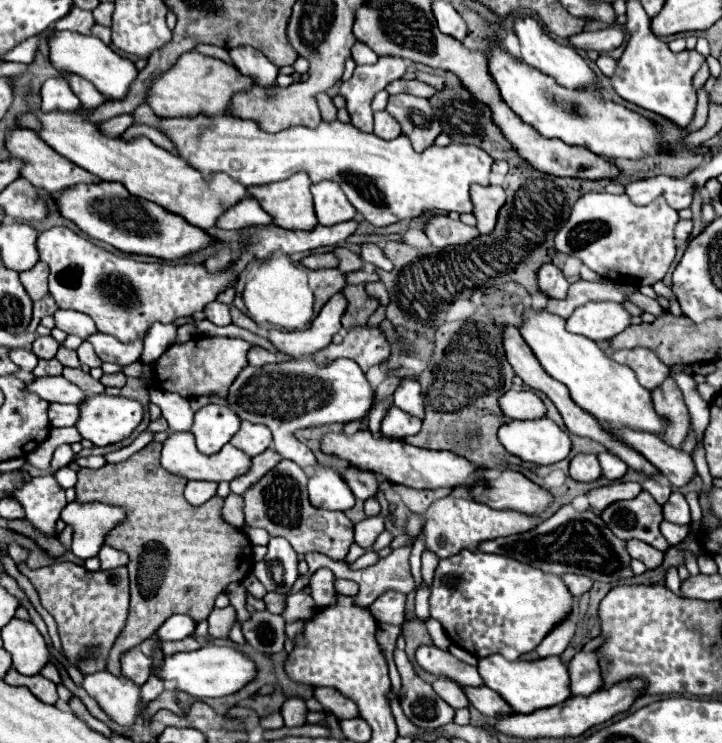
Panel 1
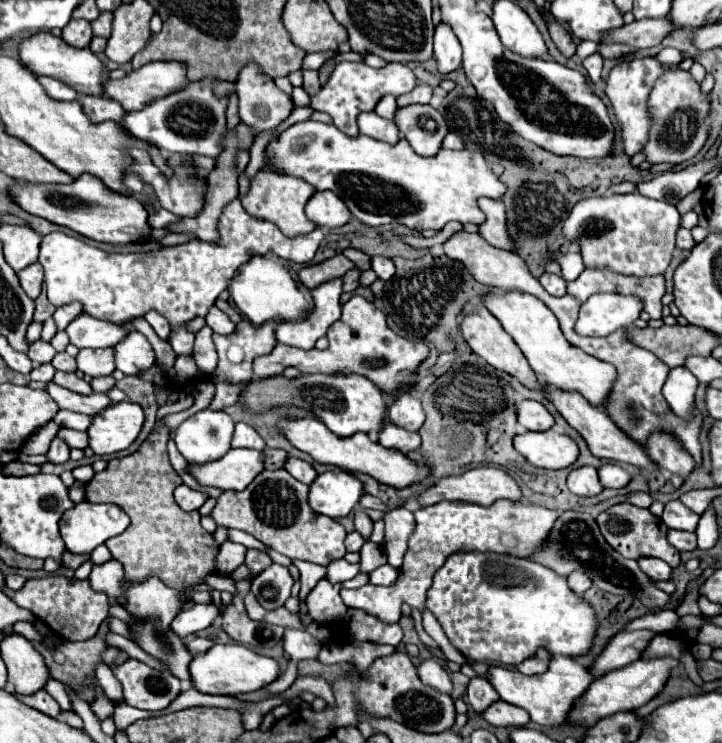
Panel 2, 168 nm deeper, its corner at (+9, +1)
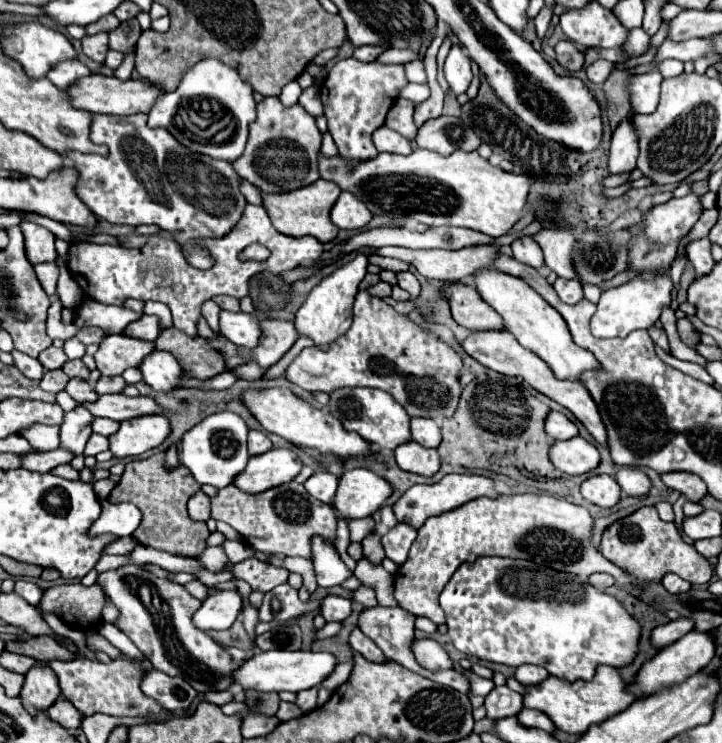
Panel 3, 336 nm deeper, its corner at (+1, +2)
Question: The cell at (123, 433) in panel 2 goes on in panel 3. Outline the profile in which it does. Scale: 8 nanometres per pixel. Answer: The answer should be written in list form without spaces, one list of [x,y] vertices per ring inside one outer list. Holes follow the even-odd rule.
[[[139,416],[121,422],[121,428],[109,436],[109,450],[117,458],[139,456],[157,448],[171,434],[171,424],[165,416]]]

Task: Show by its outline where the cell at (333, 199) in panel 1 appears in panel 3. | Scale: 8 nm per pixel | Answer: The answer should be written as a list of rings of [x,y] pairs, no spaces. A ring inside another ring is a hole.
[[[341,192],[339,200],[331,210],[331,222],[343,230],[359,230],[369,224],[373,214],[367,210],[365,202],[351,196],[349,192]]]

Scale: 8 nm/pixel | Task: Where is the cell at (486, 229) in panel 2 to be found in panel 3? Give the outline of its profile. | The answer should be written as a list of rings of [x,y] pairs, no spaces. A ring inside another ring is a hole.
[[[525,236],[525,238],[519,238],[517,242],[511,244],[511,250],[513,250],[513,258],[523,262],[523,264],[529,264],[533,266],[535,270],[543,268],[545,262],[543,262],[543,252],[541,248],[533,242],[533,238]]]

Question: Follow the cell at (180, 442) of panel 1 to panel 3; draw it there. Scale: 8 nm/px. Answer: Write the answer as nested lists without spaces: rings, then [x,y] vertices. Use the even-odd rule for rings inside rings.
[[[273,448],[261,456],[251,456],[247,470],[235,478],[235,486],[243,492],[263,492],[295,480],[301,468],[303,464],[293,450]]]

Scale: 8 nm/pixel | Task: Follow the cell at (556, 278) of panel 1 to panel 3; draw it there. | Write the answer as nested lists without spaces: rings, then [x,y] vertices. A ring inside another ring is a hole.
[[[557,278],[557,282],[553,286],[555,286],[555,292],[559,294],[559,298],[567,304],[577,304],[579,300],[583,300],[583,286],[579,280]]]

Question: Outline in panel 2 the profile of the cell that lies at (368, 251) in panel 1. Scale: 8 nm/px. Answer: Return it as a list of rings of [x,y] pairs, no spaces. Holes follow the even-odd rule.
[[[373,255],[373,257],[371,257],[371,269],[377,273],[377,277],[379,277],[381,281],[391,279],[393,273],[395,273],[393,261],[391,261],[389,257],[383,257],[383,255]]]

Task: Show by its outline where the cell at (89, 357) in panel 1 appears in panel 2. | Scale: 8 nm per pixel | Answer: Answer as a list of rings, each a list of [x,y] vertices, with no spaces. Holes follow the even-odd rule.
[[[79,349],[77,367],[91,377],[111,375],[115,369],[111,349]]]

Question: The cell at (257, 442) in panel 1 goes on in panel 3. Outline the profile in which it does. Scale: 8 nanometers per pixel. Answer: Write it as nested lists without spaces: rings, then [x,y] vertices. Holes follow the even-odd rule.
[[[257,430],[249,432],[249,454],[251,456],[265,454],[271,448],[273,448],[273,444],[271,444],[271,440],[263,432],[257,432]]]

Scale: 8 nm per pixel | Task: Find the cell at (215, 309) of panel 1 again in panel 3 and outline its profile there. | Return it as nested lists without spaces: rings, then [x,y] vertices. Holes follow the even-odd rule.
[[[221,312],[221,334],[227,336],[233,344],[245,348],[245,350],[253,350],[259,344],[261,338],[261,326],[259,320],[251,314],[245,312]]]

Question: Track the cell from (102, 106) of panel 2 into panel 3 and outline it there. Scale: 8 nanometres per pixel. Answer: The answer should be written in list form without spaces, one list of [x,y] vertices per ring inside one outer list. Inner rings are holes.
[[[95,114],[91,118],[91,142],[105,144],[109,148],[107,156],[93,156],[81,152],[67,152],[65,158],[79,172],[79,180],[75,186],[75,194],[83,200],[83,204],[99,218],[109,224],[155,224],[165,232],[171,232],[175,242],[181,246],[187,262],[199,270],[207,270],[213,266],[211,254],[199,242],[201,238],[221,238],[233,230],[233,226],[243,216],[247,206],[245,196],[239,190],[241,176],[233,170],[233,166],[225,160],[215,160],[211,156],[195,152],[179,144],[165,128],[149,128],[147,114],[131,114],[131,116],[107,116]]]

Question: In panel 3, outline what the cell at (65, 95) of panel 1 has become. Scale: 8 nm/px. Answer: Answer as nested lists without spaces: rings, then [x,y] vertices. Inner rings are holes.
[[[63,60],[63,62],[59,62],[55,68],[51,68],[47,72],[47,78],[59,90],[67,90],[69,84],[73,84],[75,80],[79,80],[79,78],[83,78],[87,74],[91,74],[89,68],[85,64],[81,64],[79,60]]]

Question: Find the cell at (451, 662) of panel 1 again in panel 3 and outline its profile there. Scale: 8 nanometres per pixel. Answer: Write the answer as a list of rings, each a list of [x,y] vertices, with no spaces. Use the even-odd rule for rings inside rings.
[[[497,686],[485,698],[485,708],[487,708],[487,718],[491,720],[517,716],[517,712],[523,708],[523,696],[509,690],[507,686]]]

